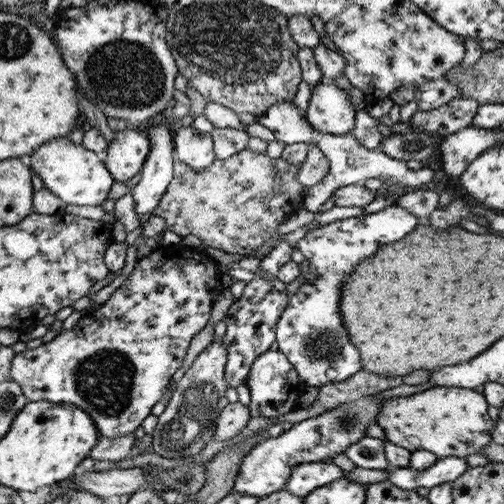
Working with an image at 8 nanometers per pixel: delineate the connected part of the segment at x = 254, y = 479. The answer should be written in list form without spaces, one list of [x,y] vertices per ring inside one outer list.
[[[364,396],[308,418],[292,426],[290,430],[280,433],[280,436],[267,438],[266,441],[258,443],[242,459],[234,488],[230,493],[264,497],[273,492],[282,491],[294,466],[310,461],[331,461],[334,456],[344,454],[348,447],[364,438],[367,435],[367,428],[378,423],[378,412],[382,410],[382,404],[386,400],[389,398]]]

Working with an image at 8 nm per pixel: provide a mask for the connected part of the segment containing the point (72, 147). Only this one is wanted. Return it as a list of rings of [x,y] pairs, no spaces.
[[[62,136],[44,144],[31,156],[32,169],[44,181],[44,188],[62,199],[66,206],[100,206],[114,186],[114,178],[111,177],[106,163],[100,160],[100,154],[83,148],[83,145],[73,144],[70,136]]]

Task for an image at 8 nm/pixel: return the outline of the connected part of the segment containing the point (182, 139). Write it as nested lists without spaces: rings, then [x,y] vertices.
[[[192,126],[182,127],[173,139],[174,158],[197,172],[207,170],[217,160],[209,133],[201,135]]]

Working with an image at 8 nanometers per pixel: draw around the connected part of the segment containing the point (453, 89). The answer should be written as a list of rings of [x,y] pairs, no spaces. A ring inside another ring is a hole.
[[[448,79],[432,80],[418,87],[415,92],[415,101],[418,102],[418,110],[428,112],[432,108],[438,108],[452,99],[460,96],[460,87],[454,85]]]

